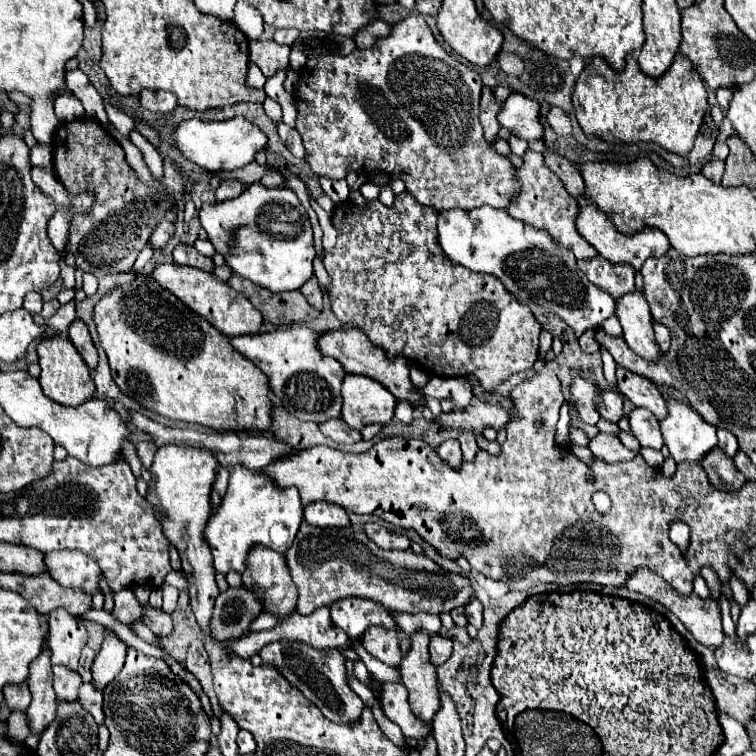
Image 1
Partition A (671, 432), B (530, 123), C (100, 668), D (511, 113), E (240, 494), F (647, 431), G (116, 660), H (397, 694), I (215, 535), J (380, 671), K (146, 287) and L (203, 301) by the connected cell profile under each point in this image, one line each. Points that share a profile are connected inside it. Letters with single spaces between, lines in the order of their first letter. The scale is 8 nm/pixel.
A
B D
C G
E I
F
H
J
K
L

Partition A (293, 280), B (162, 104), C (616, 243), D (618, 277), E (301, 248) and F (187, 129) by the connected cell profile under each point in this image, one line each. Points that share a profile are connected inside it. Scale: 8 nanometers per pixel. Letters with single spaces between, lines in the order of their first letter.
A E
B
C
D
F

